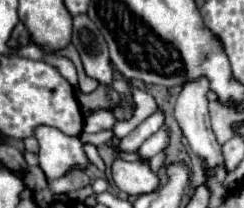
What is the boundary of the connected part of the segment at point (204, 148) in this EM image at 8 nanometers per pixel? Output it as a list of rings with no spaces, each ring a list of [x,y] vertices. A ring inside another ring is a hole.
[[[205,75],[187,81],[175,103],[175,119],[185,137],[189,139],[191,149],[201,159],[203,167],[217,167],[219,163],[223,163],[223,155],[211,131],[207,113],[207,93],[209,79]]]

